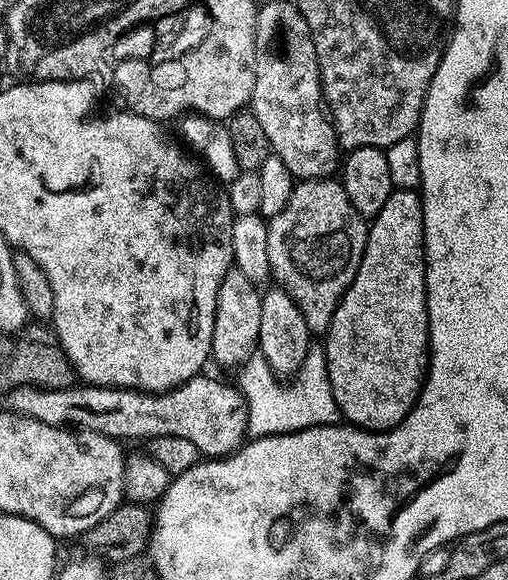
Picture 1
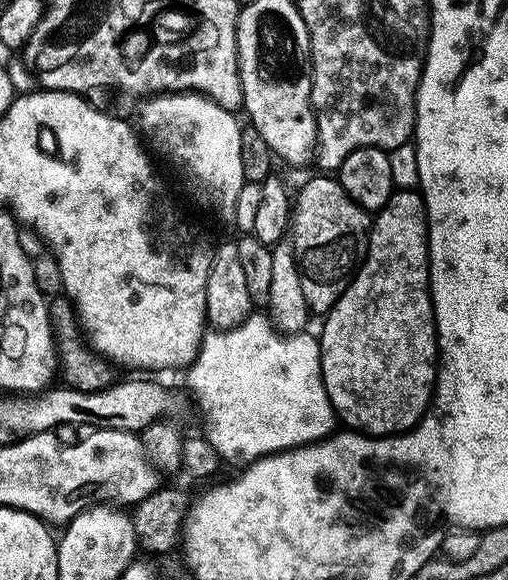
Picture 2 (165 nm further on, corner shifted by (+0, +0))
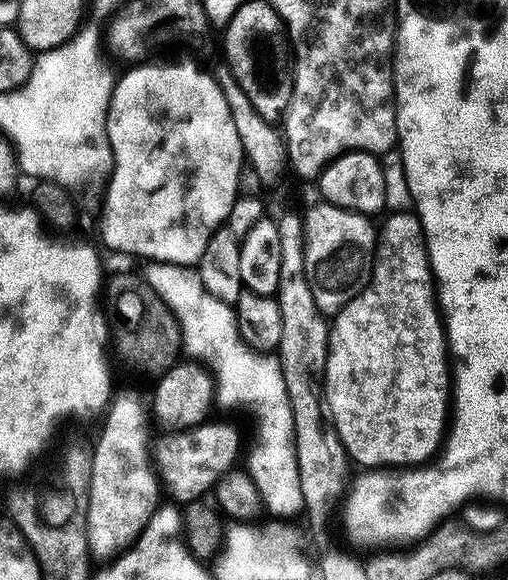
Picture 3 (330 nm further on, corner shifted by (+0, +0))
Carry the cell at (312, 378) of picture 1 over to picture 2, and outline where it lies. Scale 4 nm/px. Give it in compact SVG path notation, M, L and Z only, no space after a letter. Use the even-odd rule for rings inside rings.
M253 314L238 326L233 328L222 328L219 330L205 331L200 342L200 352L196 359L188 365L186 375L188 375L188 388L196 395L196 404L200 407L200 416L204 419L204 429L202 435L204 439L218 450L221 461L239 466L247 466L255 463L256 460L263 459L264 456L275 456L277 452L287 452L293 448L302 448L305 444L315 444L317 440L325 439L333 435L338 424L336 411L332 409L330 398L326 394L326 386L322 382L322 362L320 361L320 341L315 335L311 336L311 331L305 330L295 334L285 334L277 330L272 321L264 314Z

